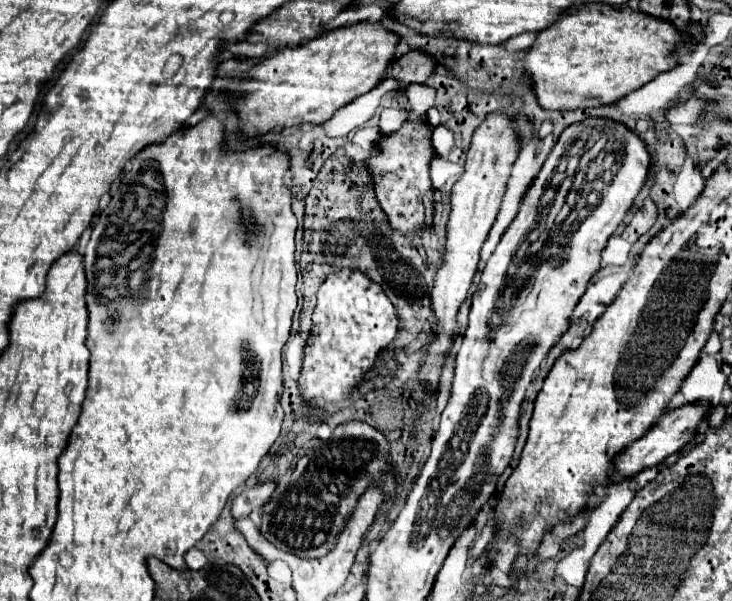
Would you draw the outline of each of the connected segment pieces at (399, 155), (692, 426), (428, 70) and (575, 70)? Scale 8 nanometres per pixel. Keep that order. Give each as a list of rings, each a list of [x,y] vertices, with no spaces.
[[[407,113],[405,125],[401,125],[395,133],[381,135],[373,155],[367,159],[367,169],[373,179],[377,201],[387,215],[389,227],[401,235],[421,233],[427,229],[427,221],[433,221],[435,215],[435,189],[429,177],[429,167],[435,157],[435,149],[431,143],[433,125],[429,125],[423,117],[413,117]]]
[[[687,403],[683,407],[669,409],[665,415],[661,415],[659,423],[655,423],[649,429],[647,435],[643,435],[637,443],[629,445],[629,449],[625,449],[621,455],[617,455],[617,473],[623,477],[635,477],[641,469],[651,467],[651,465],[659,465],[671,453],[681,451],[689,441],[693,441],[697,435],[697,427],[701,427],[701,423],[709,415],[711,415],[711,409],[707,405],[699,405],[699,403]]]
[[[409,51],[399,57],[397,63],[393,63],[389,75],[385,77],[401,81],[401,89],[405,89],[405,85],[409,83],[425,83],[433,75],[435,67],[437,59],[433,55],[425,55],[423,51]]]
[[[577,7],[573,15],[565,15],[539,33],[537,41],[533,43],[531,51],[525,57],[523,69],[533,77],[537,101],[543,109],[551,111],[569,111],[569,109],[589,109],[611,105],[623,99],[629,91],[643,87],[659,73],[669,71],[679,65],[679,59],[687,53],[693,53],[699,45],[701,23],[691,21],[687,29],[679,31],[671,21],[647,15],[643,11],[633,11],[631,7]]]

